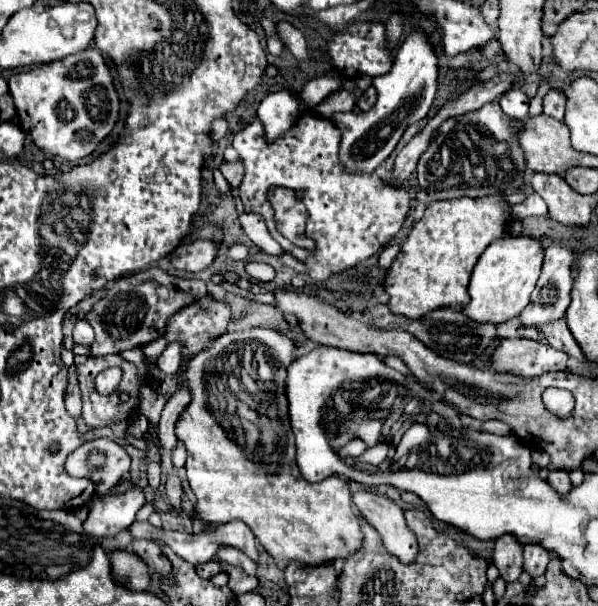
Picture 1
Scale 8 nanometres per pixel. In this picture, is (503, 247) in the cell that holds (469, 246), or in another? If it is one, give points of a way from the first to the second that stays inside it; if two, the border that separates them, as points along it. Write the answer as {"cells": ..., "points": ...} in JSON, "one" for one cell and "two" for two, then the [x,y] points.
{"cells":"two","points":[[463,307],[468,305],[471,300],[467,291],[474,266],[478,263],[484,250],[494,240],[503,238],[506,234]]}

